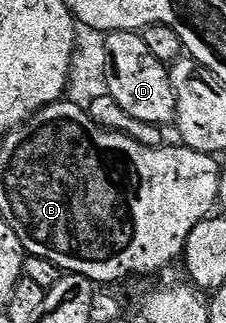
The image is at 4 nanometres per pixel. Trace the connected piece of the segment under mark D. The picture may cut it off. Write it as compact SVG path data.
M109 33L106 40L106 52L108 53L108 82L109 92L134 120L148 122L151 126L163 127L164 122L169 124L176 121L176 94L172 91L172 76L169 67L146 48L143 37L139 33Z

